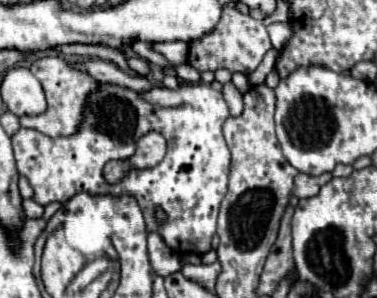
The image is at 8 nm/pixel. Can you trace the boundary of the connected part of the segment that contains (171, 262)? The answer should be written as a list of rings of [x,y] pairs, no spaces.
[[[148,234],[148,260],[160,276],[180,270],[178,256],[158,238],[158,234]]]

